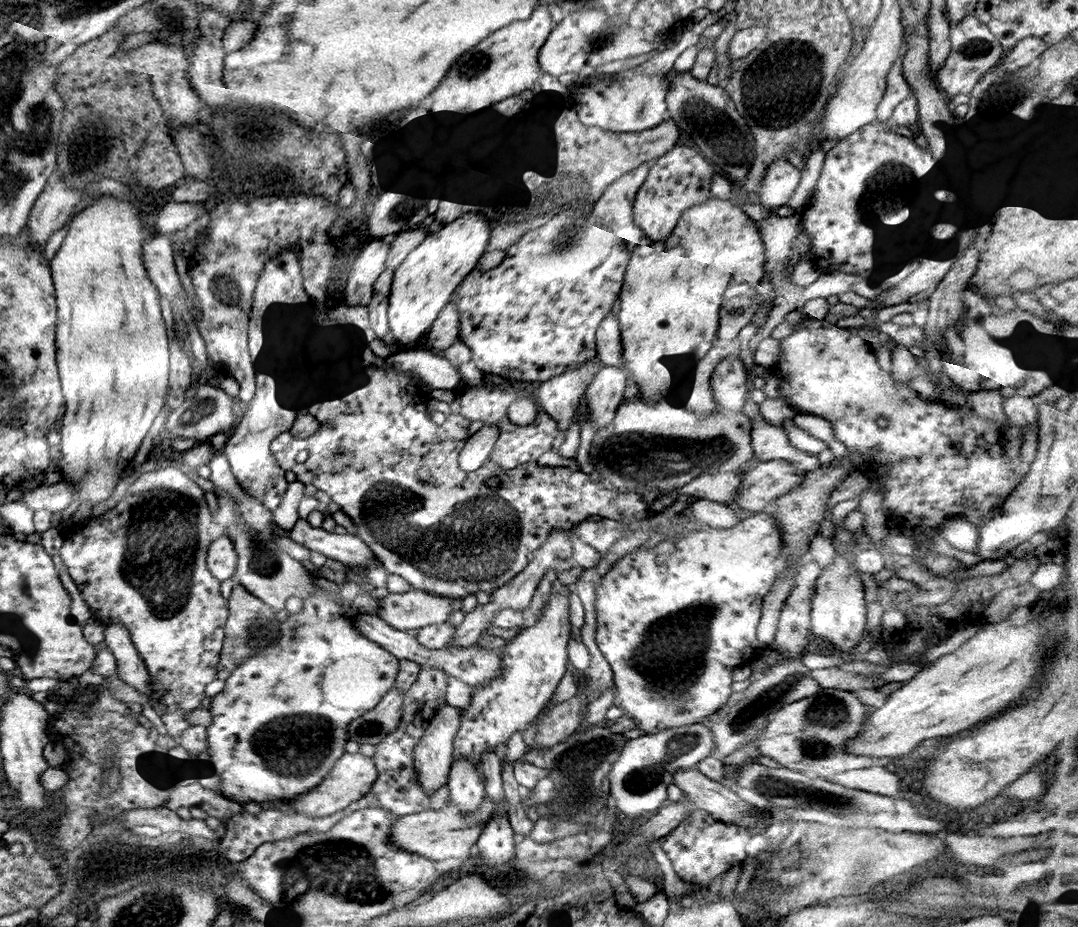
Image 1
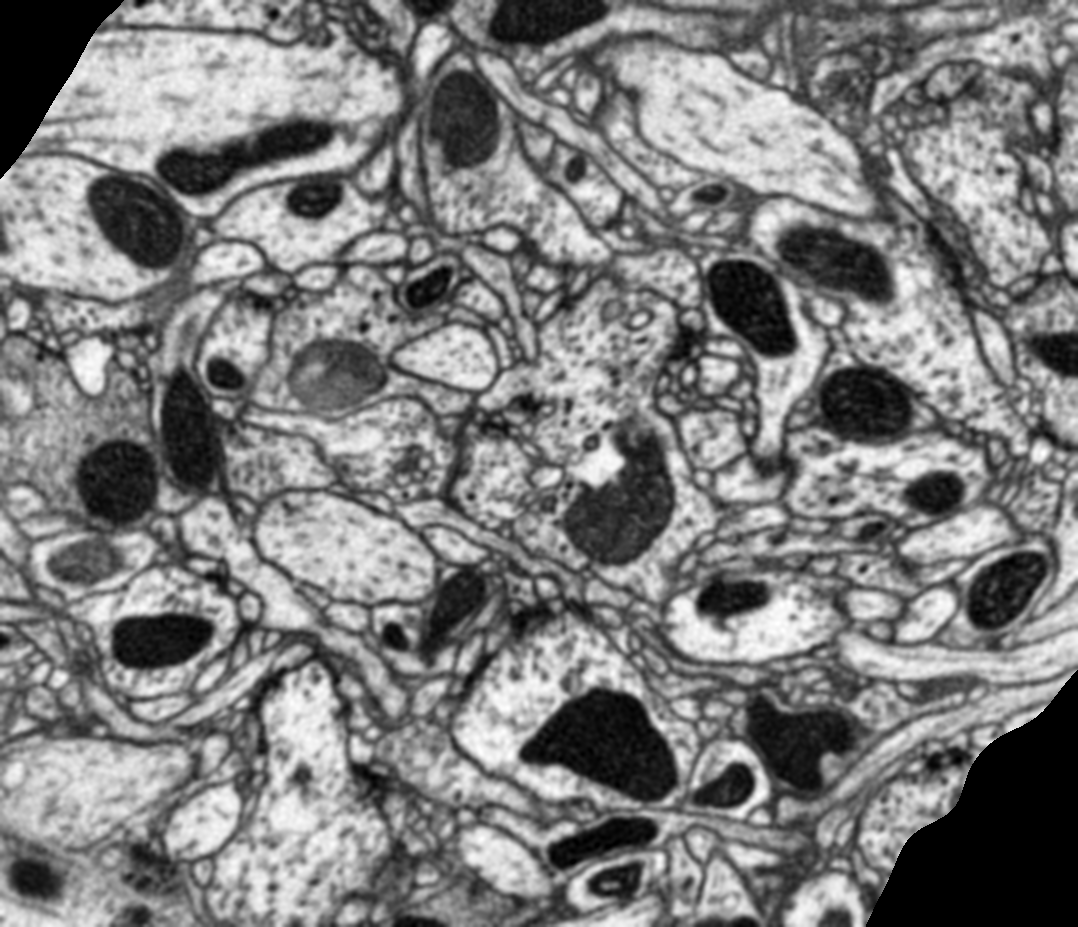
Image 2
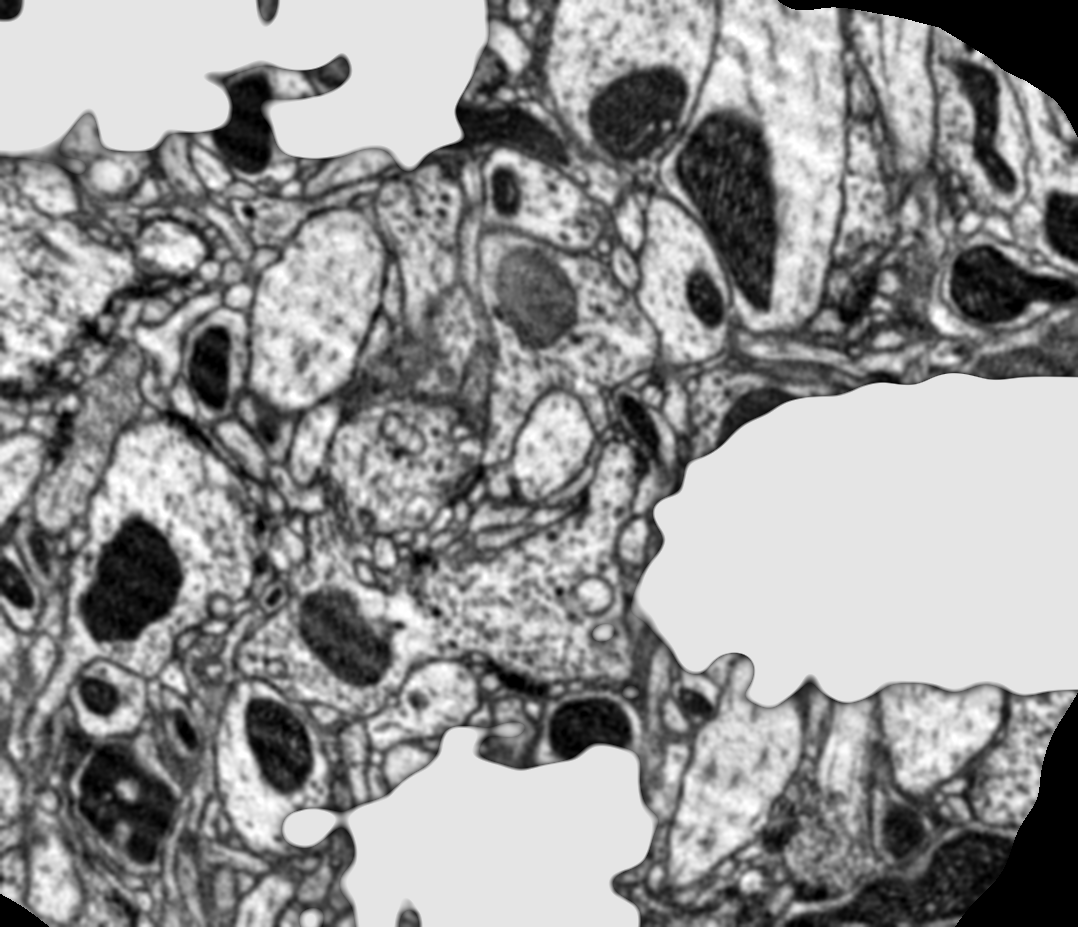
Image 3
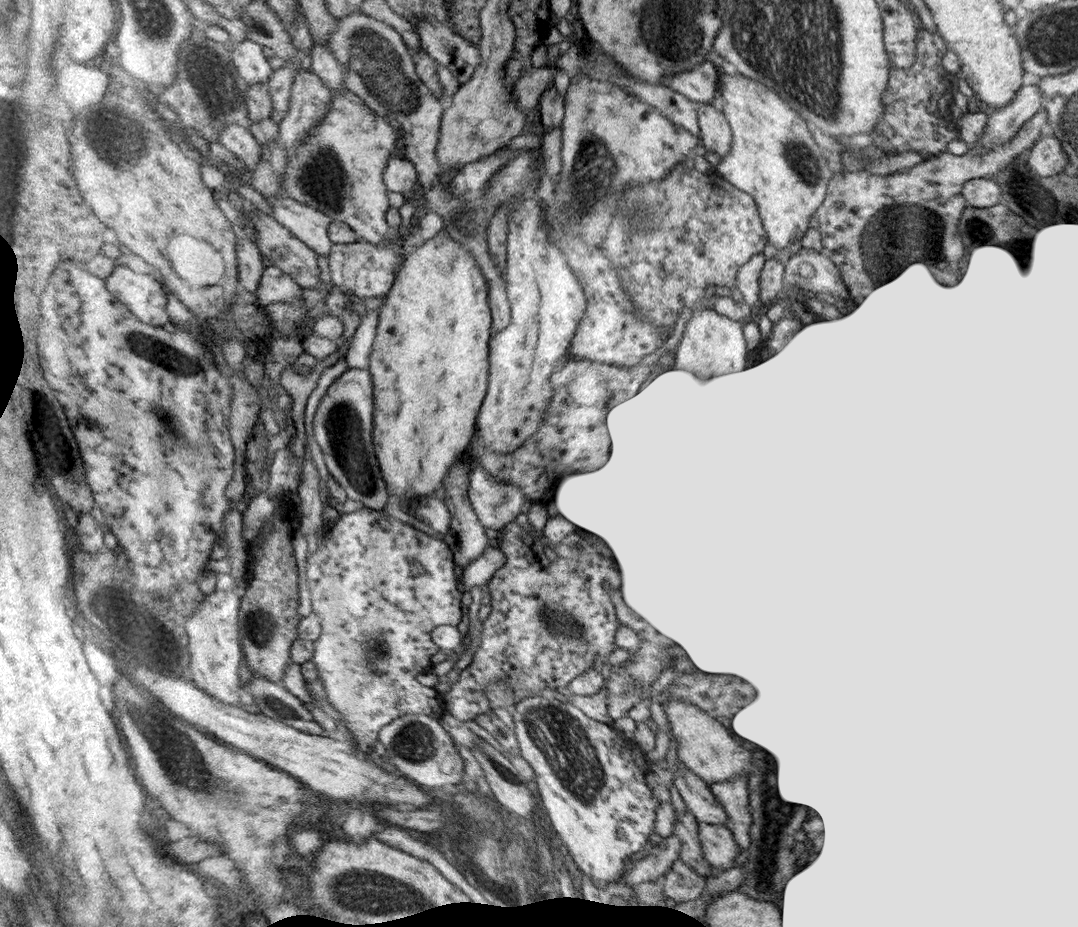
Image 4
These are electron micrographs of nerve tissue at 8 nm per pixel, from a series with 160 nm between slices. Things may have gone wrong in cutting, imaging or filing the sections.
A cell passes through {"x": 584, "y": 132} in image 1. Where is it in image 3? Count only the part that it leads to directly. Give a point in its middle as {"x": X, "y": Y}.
{"x": 555, "y": 317}

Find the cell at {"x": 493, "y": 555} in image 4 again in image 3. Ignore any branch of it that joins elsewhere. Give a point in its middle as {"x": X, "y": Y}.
{"x": 285, "y": 549}

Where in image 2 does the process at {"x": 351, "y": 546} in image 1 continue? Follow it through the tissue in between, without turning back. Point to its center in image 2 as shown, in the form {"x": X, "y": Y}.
{"x": 718, "y": 373}

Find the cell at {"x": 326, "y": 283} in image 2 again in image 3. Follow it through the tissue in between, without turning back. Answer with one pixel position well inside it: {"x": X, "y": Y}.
{"x": 626, "y": 269}

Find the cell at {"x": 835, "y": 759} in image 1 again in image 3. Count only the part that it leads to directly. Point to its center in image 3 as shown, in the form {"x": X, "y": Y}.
{"x": 8, "y": 579}

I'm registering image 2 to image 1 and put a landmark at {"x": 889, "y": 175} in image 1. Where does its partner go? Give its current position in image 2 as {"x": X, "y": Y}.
{"x": 133, "y": 639}

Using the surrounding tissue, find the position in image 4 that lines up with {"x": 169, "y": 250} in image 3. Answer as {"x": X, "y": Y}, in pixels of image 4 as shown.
{"x": 283, "y": 323}

